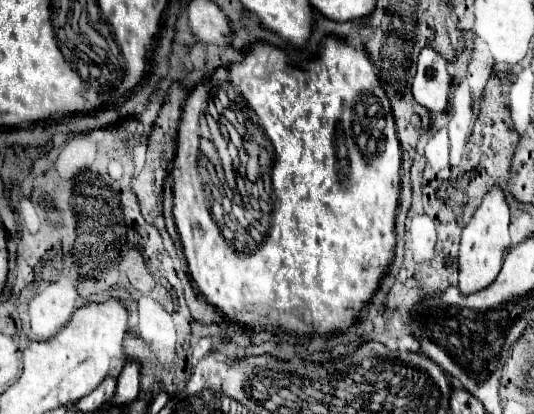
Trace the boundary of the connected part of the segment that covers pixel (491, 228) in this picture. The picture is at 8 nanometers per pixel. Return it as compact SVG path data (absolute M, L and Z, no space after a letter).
M490 186L488 192L484 194L482 204L478 206L472 220L468 222L468 226L462 232L460 254L458 254L458 262L460 262L458 286L460 286L460 290L464 290L464 294L482 290L484 286L488 286L490 282L496 280L496 276L502 268L504 252L512 246L508 228L510 228L510 204L506 200L506 194L500 186Z

